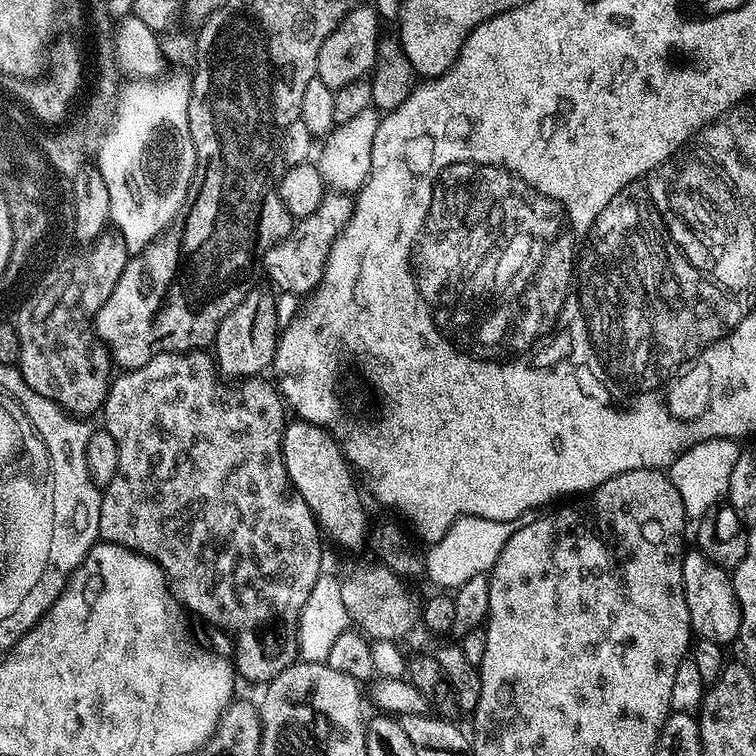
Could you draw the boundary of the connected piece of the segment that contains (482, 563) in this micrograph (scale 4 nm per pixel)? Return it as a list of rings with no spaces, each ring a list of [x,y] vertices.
[[[527,511],[518,518],[498,522],[477,516],[462,516],[452,524],[450,530],[436,544],[431,545],[429,554],[425,555],[426,576],[440,586],[457,588],[464,585],[470,578],[487,575],[506,544],[525,526],[530,526],[541,516],[541,511]]]

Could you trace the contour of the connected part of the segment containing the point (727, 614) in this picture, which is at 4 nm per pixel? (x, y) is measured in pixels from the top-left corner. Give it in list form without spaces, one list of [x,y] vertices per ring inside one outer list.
[[[688,550],[684,553],[682,578],[693,633],[710,644],[728,646],[731,640],[733,643],[740,635],[740,603],[736,601],[729,569],[718,567],[698,550]]]

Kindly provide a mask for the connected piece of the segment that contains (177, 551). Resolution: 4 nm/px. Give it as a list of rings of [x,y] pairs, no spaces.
[[[204,350],[163,352],[150,358],[146,366],[121,371],[113,379],[102,409],[103,431],[108,432],[110,438],[114,438],[114,442],[118,442],[118,470],[112,481],[102,489],[98,518],[100,540],[103,543],[117,544],[132,552],[140,552],[146,558],[153,560],[174,585],[180,602],[191,615],[193,612],[194,615],[209,620],[214,627],[232,635],[232,644],[236,647],[235,675],[239,679],[241,676],[242,679],[249,680],[252,684],[260,684],[259,686],[267,685],[269,680],[282,674],[282,670],[297,663],[300,650],[298,639],[300,615],[306,606],[306,598],[310,598],[310,590],[314,590],[314,582],[318,582],[322,574],[320,568],[322,529],[316,523],[310,506],[302,502],[302,494],[298,494],[296,487],[290,482],[282,454],[286,405],[275,383],[271,379],[264,379],[260,376],[249,376],[237,379],[235,383],[229,382],[222,375],[215,359]]]

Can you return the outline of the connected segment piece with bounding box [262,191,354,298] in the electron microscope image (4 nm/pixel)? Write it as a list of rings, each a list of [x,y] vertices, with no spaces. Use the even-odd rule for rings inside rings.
[[[329,191],[318,210],[314,210],[314,214],[299,217],[293,223],[292,229],[277,244],[270,246],[270,250],[266,250],[262,257],[262,268],[264,264],[269,278],[282,291],[304,298],[316,289],[321,277],[324,276],[330,246],[334,244],[346,222],[350,222],[353,203],[353,197],[349,193]]]

